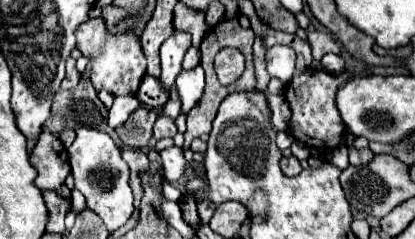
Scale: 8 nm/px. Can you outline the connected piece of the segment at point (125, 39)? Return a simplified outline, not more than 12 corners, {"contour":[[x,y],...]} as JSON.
{"contour":[[104,18],[78,26],[94,88],[138,92],[146,74],[140,38],[112,34]]}

